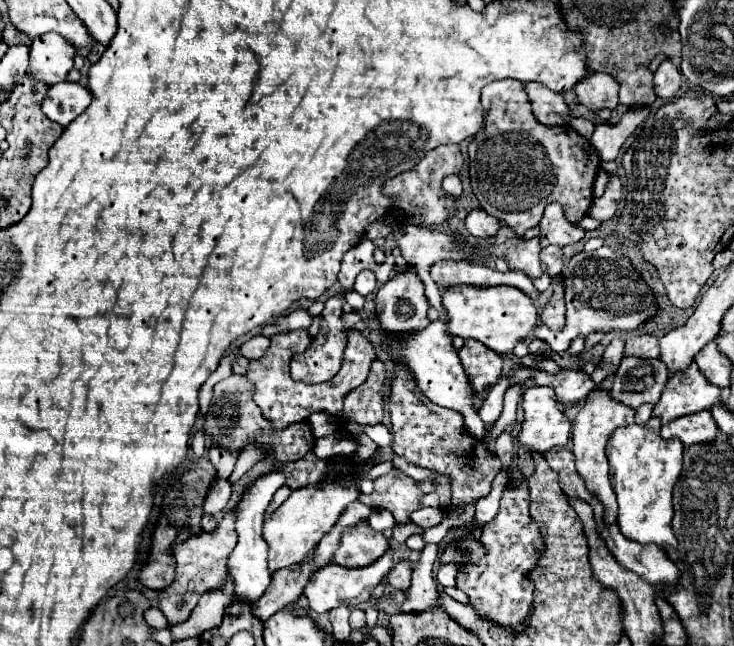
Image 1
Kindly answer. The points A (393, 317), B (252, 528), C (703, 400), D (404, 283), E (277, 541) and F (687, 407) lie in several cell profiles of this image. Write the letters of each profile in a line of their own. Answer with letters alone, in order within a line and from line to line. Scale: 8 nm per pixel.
A D
B
C F
E

